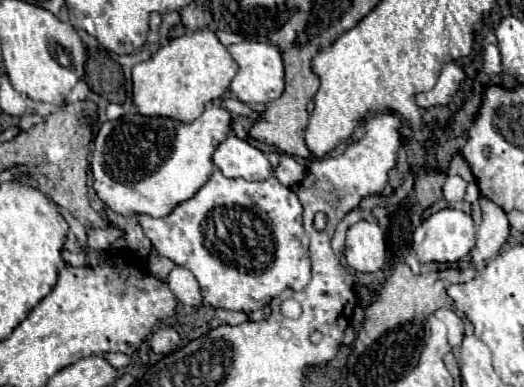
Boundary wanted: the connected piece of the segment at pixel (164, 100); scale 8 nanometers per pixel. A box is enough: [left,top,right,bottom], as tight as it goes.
[132,30,238,124]

